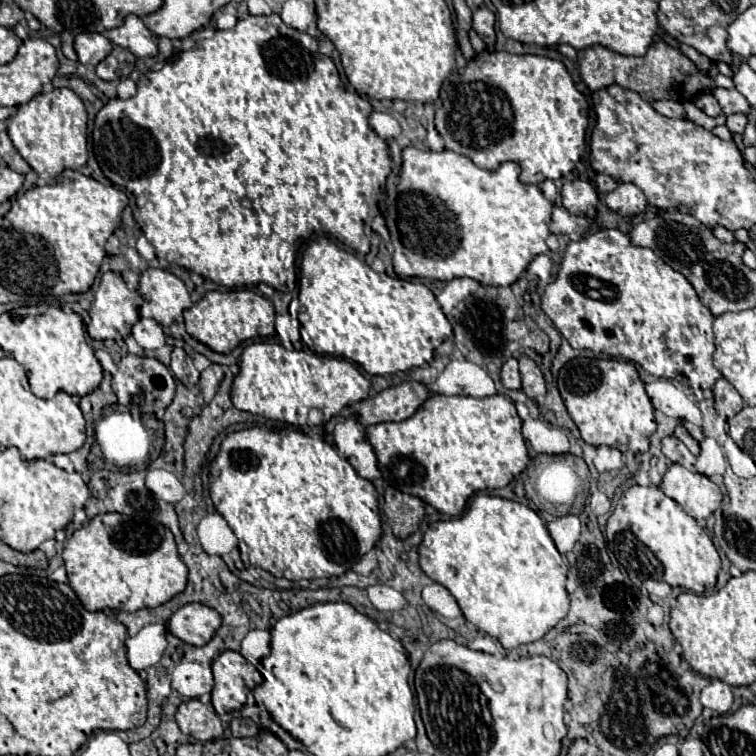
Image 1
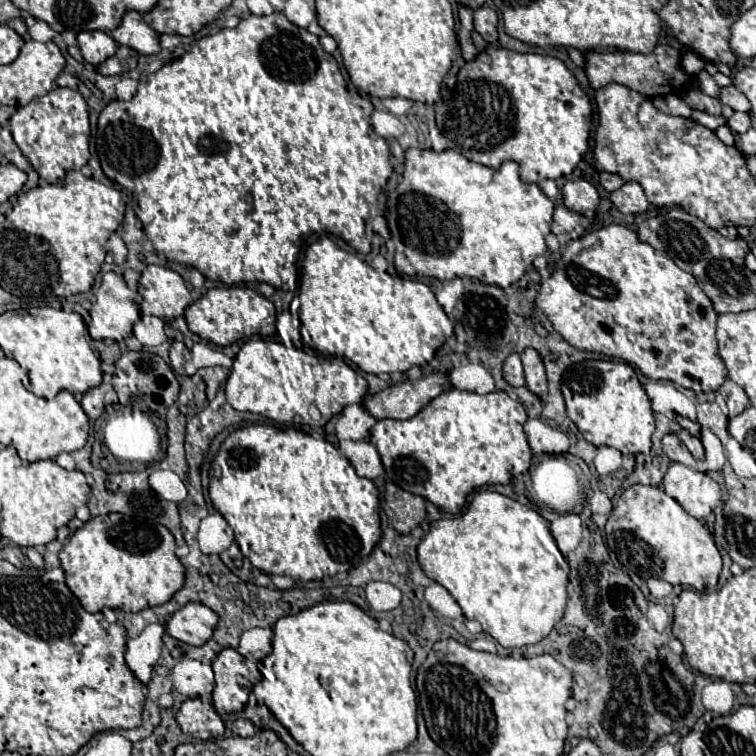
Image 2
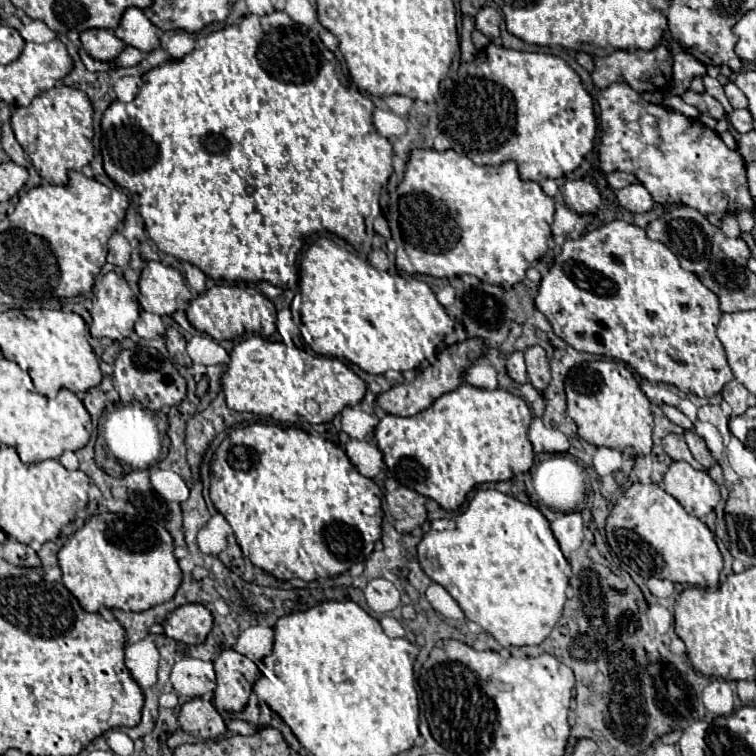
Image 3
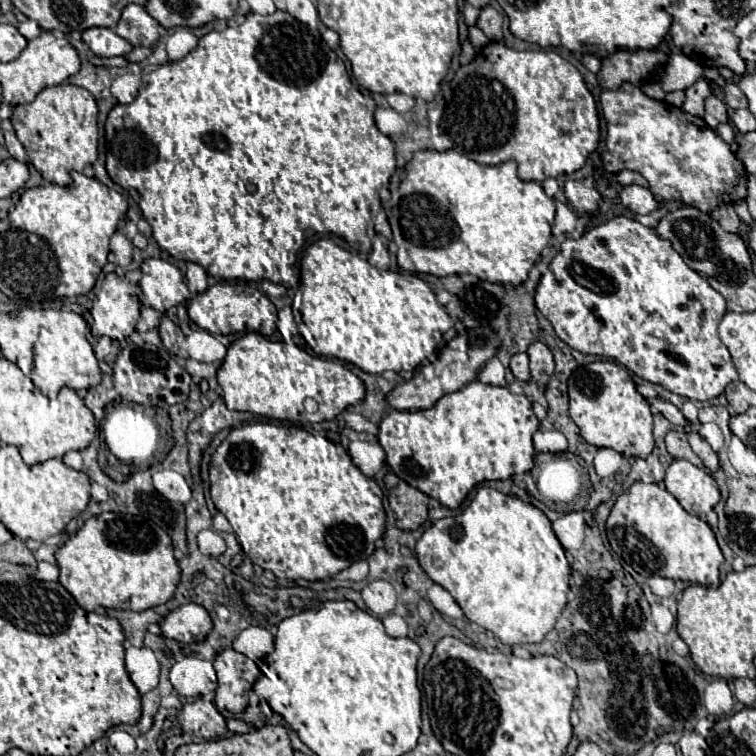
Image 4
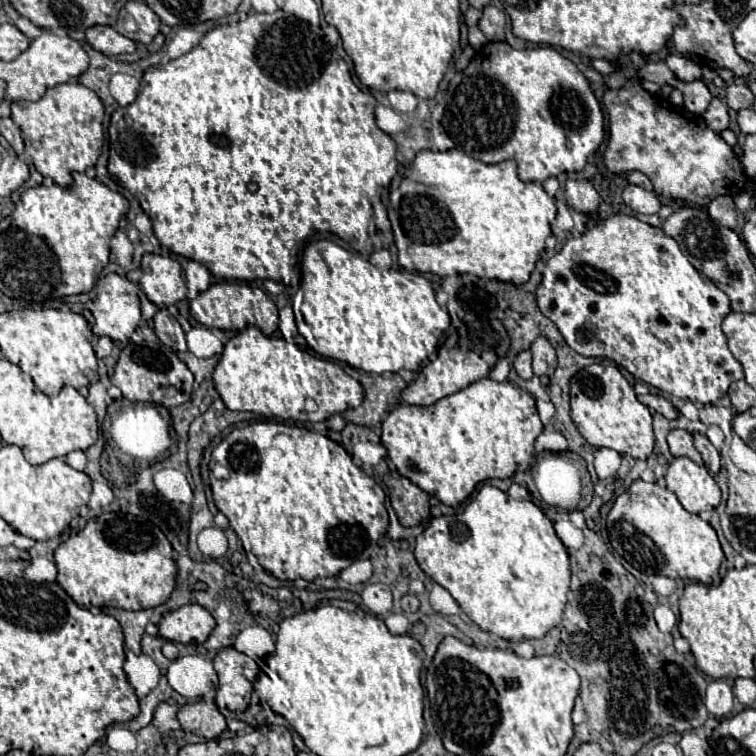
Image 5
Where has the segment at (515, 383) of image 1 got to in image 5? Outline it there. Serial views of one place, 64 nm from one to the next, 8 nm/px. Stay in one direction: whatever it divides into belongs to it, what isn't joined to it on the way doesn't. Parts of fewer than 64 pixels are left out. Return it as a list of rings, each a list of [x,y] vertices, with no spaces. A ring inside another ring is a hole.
[[[522,350],[522,352],[514,358],[514,368],[516,368],[516,372],[518,372],[520,378],[532,378],[532,376],[534,376],[530,350]]]

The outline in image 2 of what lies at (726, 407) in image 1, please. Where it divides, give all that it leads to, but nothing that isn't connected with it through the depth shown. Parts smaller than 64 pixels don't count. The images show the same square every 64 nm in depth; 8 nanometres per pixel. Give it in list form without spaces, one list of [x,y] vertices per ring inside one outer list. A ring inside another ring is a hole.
[[[726,380],[722,386],[720,386],[720,390],[718,390],[722,396],[724,396],[724,400],[726,400],[726,406],[728,406],[728,410],[730,410],[730,418],[732,416],[738,416],[738,414],[742,414],[748,406],[750,406],[750,398],[746,396],[746,392],[738,386],[738,384],[734,384],[732,380]]]

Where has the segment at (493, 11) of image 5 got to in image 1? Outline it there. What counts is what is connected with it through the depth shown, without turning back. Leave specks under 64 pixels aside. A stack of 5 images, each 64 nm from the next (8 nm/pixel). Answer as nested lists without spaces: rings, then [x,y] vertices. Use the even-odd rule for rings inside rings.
[[[480,6],[474,16],[472,16],[472,28],[478,32],[478,36],[486,42],[488,48],[494,46],[496,42],[496,32],[494,32],[494,22],[496,22],[496,16],[492,10],[488,10],[486,6]]]

